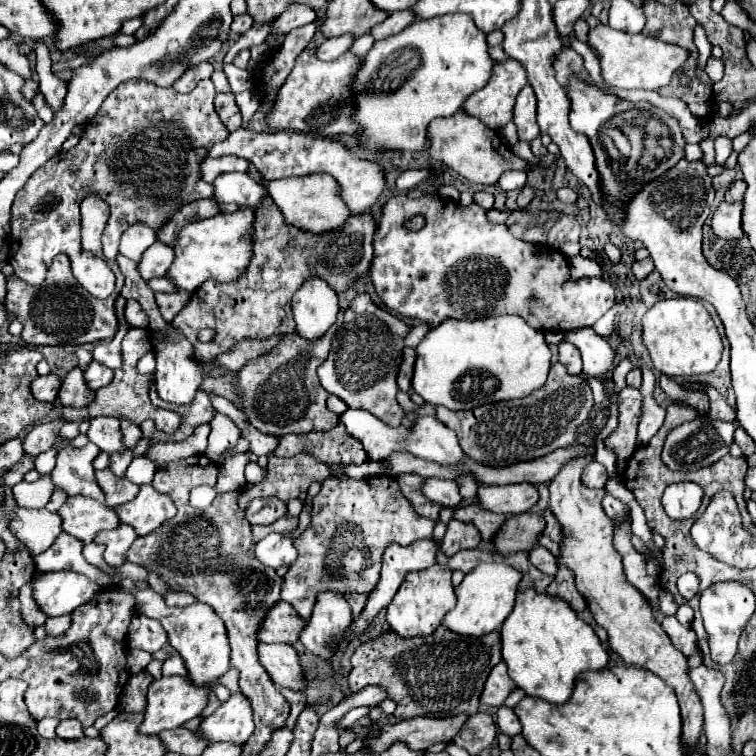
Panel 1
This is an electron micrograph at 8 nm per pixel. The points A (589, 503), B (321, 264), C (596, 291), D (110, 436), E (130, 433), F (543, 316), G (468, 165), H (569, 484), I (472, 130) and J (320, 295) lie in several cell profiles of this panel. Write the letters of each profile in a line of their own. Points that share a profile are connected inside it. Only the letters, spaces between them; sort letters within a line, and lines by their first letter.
A H
B
C F
D
E
G I
J

